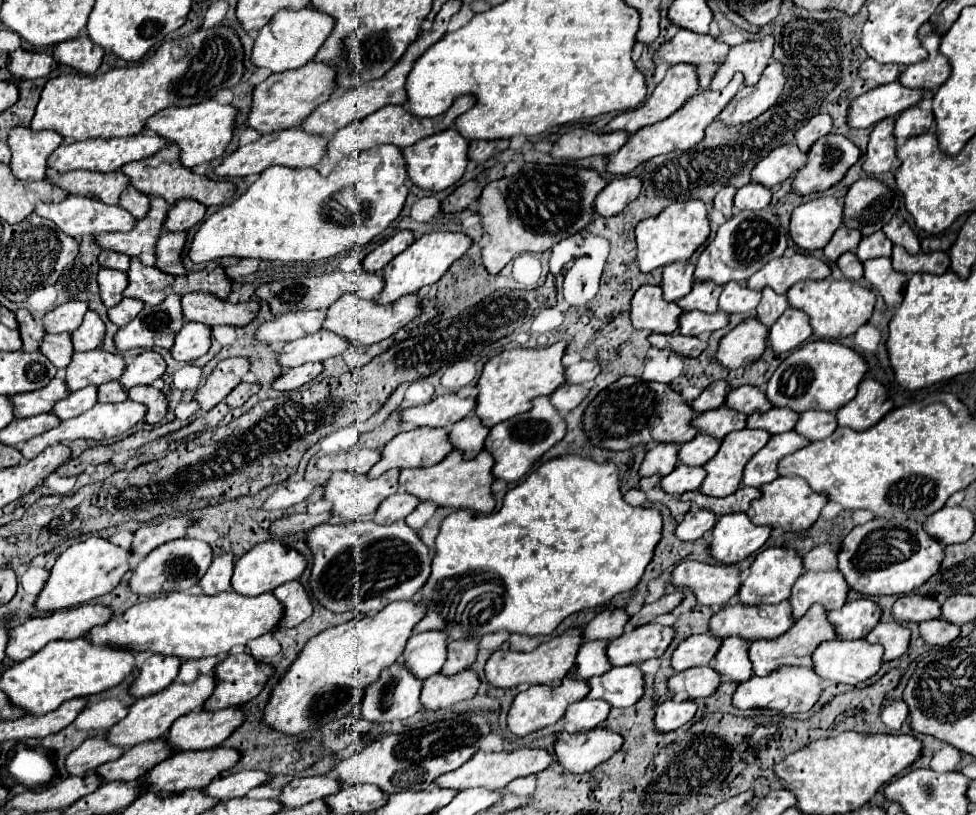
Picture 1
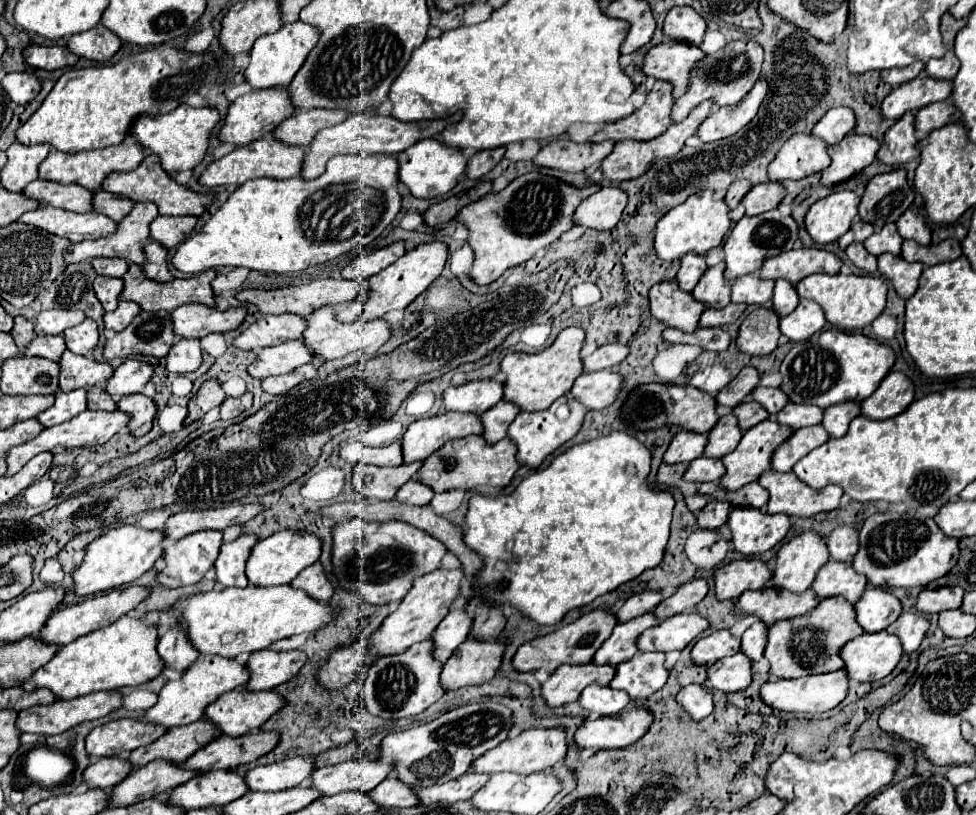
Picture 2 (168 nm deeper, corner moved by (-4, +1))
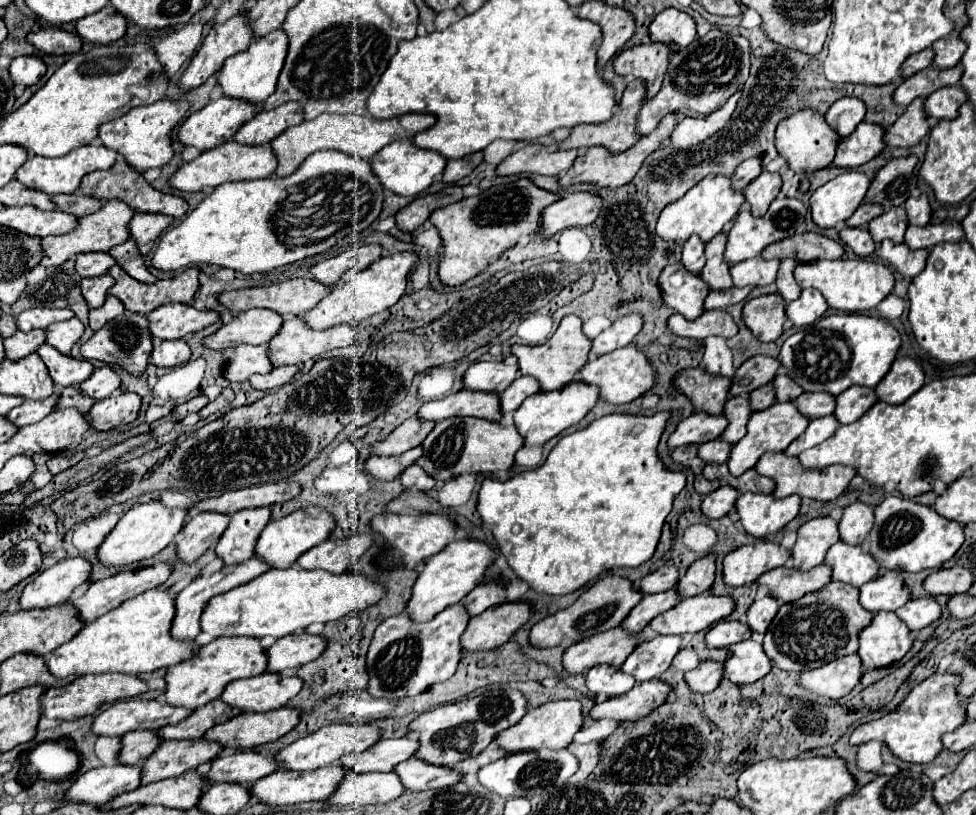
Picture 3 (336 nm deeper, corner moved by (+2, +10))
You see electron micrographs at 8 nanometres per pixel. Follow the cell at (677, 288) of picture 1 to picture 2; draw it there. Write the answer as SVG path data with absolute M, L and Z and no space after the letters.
M687 253L681 259L681 267L679 267L679 273L677 273L679 289L691 293L693 287L697 285L697 281L701 279L701 275L705 273L705 269L707 269L707 265L705 265L705 257L703 255Z

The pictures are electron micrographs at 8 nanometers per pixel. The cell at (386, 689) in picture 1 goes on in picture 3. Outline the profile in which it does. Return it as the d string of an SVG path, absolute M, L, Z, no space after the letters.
M457 602L429 622L413 622L403 612L387 618L373 636L367 654L369 694L377 698L403 698L421 694L435 682L449 680L461 660L461 634L469 624L469 614L463 602Z

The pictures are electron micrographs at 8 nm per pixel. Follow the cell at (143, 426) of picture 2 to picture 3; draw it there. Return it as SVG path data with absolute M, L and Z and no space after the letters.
M133 392L117 394L95 402L89 410L89 426L97 432L109 432L117 426L125 426L137 418L141 406L141 398Z

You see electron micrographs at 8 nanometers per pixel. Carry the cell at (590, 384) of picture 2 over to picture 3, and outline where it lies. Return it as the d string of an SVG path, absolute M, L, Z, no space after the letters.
M629 344L625 348L617 348L609 354L603 354L595 360L589 360L577 374L577 380L583 380L587 384L597 384L601 388L601 398L605 398L611 404L627 404L637 400L657 384L657 372L651 366L645 352Z

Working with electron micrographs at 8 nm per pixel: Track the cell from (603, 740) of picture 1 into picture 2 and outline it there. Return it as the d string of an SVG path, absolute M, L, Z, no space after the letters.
M627 707L613 717L585 719L575 731L575 745L581 751L623 749L641 739L651 725L651 713L641 707Z

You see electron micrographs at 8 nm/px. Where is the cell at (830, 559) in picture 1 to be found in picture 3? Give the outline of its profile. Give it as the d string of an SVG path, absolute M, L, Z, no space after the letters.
M855 502L843 510L843 518L839 522L841 540L849 544L863 544L873 528L873 512L875 506Z

